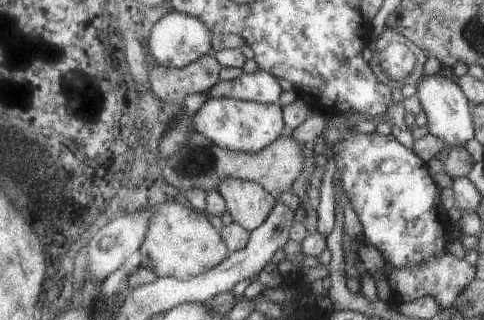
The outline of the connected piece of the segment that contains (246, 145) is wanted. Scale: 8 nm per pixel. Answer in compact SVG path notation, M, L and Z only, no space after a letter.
M211 97L205 105L194 110L197 115L193 119L195 129L208 137L215 145L223 149L259 153L276 139L281 137L285 125L284 110L278 104L262 104L238 99L217 99Z

